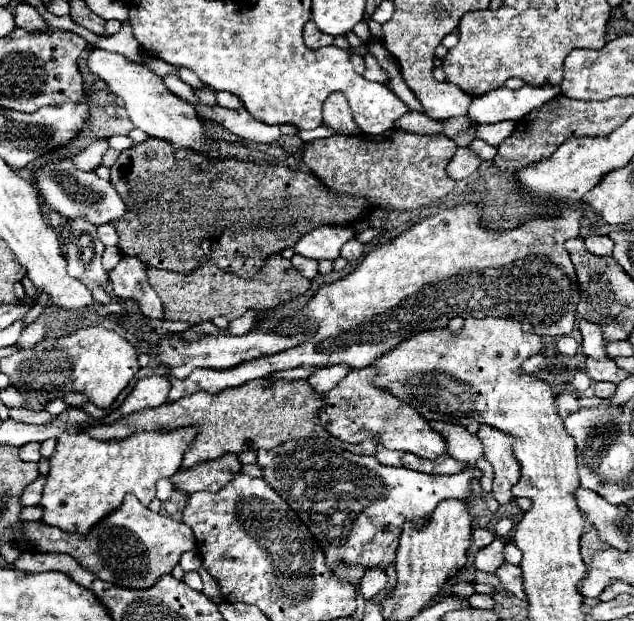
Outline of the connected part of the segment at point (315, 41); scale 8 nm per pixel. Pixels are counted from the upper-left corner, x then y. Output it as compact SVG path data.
M312 20L306 22L306 26L304 26L304 44L308 48L316 50L316 48L322 48L322 46L330 46L332 40L334 40L334 36L328 36L328 34L320 32Z

